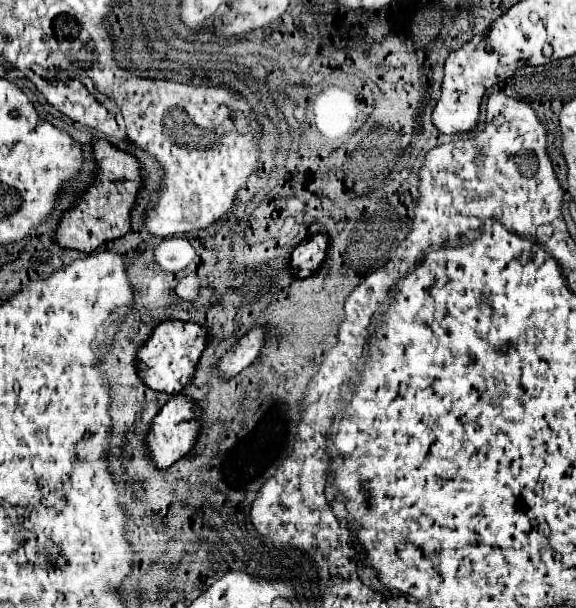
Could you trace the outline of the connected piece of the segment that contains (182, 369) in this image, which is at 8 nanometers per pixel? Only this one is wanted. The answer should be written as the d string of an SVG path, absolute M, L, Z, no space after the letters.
M164 321L154 329L146 345L138 353L140 379L154 391L178 395L186 385L194 381L198 361L210 343L210 331L198 323L188 321Z

